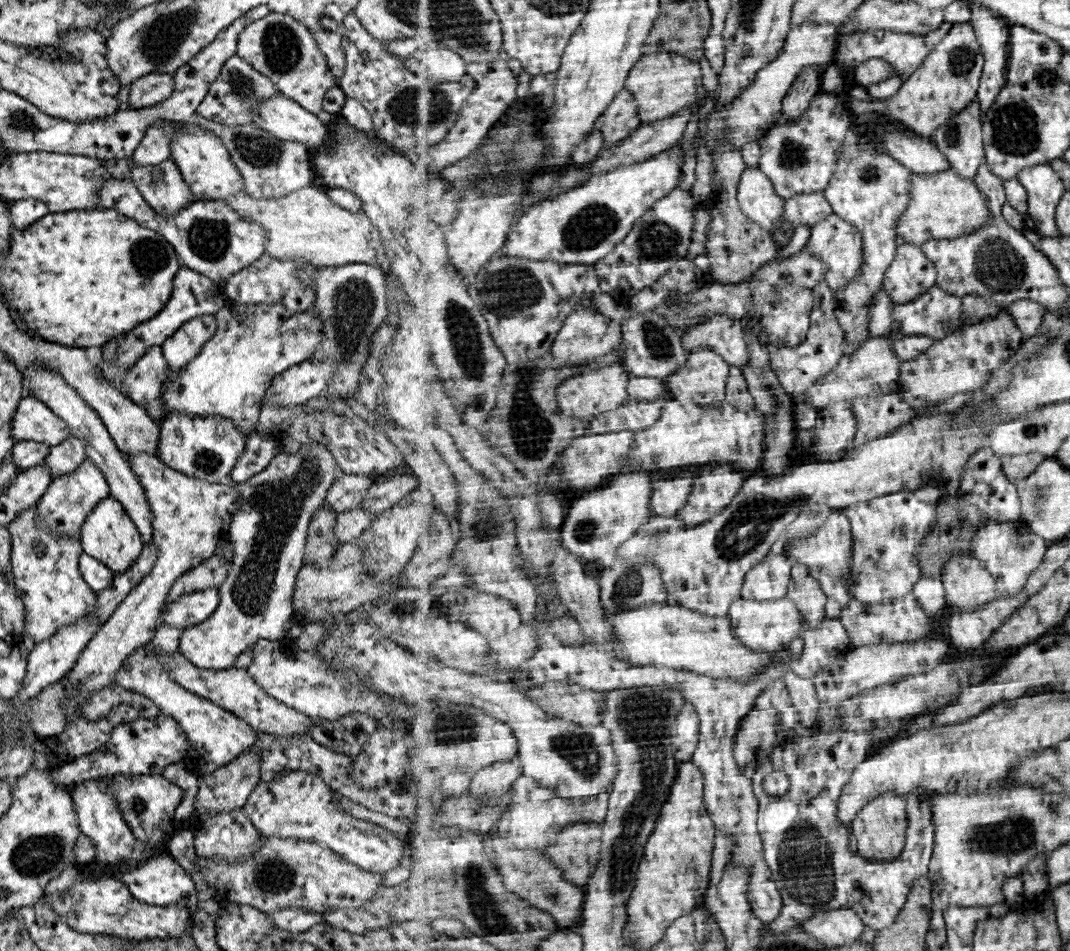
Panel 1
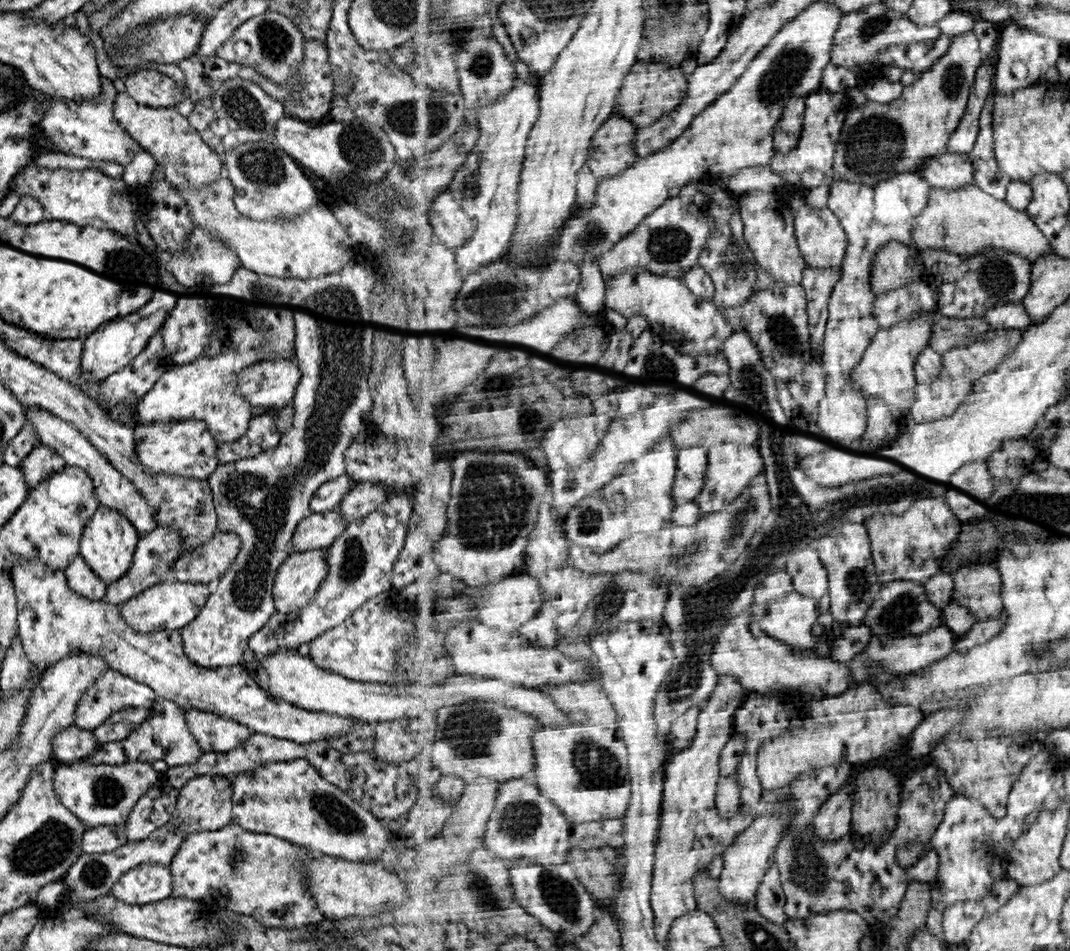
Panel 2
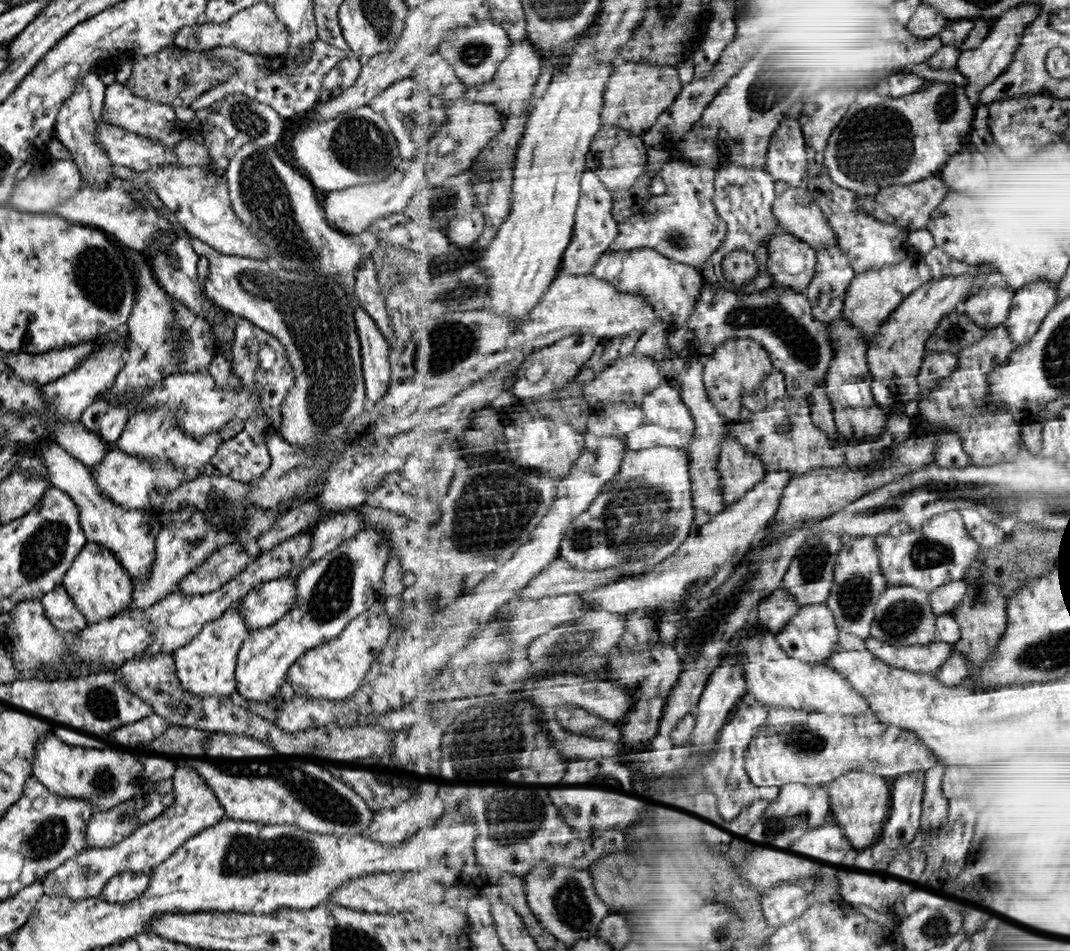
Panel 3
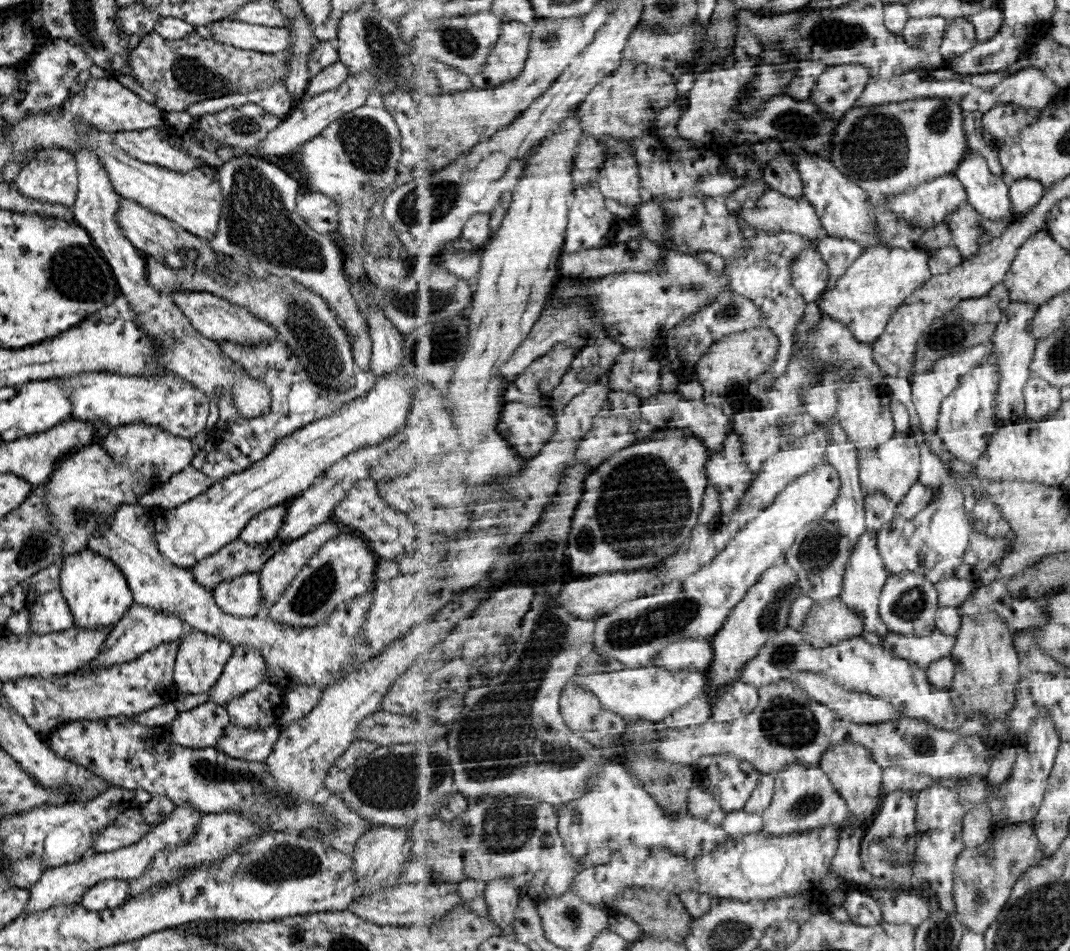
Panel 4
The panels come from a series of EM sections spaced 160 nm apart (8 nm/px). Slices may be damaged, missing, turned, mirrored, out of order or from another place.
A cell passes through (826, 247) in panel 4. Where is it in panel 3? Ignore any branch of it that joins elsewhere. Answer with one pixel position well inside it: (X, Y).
(834, 274)

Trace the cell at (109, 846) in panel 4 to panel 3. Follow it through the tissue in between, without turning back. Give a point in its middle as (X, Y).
(105, 829)

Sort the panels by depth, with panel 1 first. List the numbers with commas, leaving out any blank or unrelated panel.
1, 2, 3, 4

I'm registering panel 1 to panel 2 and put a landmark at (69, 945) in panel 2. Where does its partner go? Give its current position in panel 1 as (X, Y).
(69, 946)

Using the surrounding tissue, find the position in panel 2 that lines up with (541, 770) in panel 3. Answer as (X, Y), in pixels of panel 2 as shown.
(545, 753)

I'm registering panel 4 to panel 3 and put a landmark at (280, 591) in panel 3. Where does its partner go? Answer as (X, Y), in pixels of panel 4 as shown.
(282, 581)

